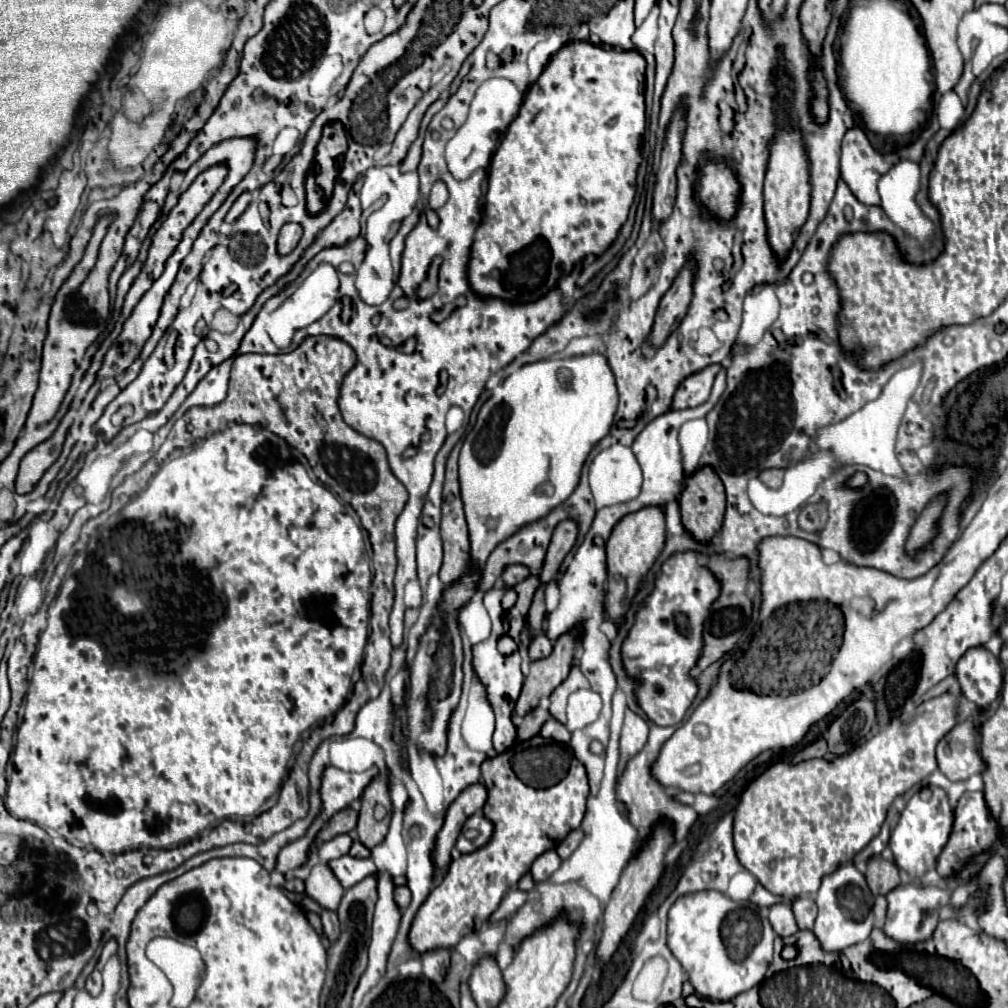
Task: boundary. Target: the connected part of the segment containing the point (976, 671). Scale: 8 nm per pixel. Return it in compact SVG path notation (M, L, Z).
M984 647L966 651L966 657L962 657L962 661L956 665L956 677L964 697L976 703L976 711L980 715L992 707L1002 689L1002 667Z

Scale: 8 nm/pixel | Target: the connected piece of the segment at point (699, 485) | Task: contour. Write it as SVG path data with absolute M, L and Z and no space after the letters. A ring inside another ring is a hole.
M704 465L704 467L696 469L690 477L686 477L684 491L680 493L678 503L680 503L682 523L684 523L686 531L692 533L702 543L710 541L712 535L720 529L722 517L726 511L726 493L724 493L724 485L722 485L720 477L716 475L716 471L710 465Z

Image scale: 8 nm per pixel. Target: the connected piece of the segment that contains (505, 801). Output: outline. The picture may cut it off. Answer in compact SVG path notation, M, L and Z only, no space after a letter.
M556 745L556 783L548 783L544 789L522 783L512 771L510 761L512 753L506 751L482 763L482 783L488 789L484 815L494 823L494 835L488 845L452 859L446 877L420 905L408 931L408 943L418 955L434 949L454 949L464 935L478 931L496 911L502 895L530 871L532 861L544 851L556 849L582 823L588 779L584 765L574 757L570 747Z

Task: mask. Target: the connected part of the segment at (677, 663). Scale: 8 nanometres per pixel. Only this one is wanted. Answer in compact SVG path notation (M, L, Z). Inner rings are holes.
M676 551L656 575L652 593L636 611L636 621L622 641L622 663L630 679L636 679L634 697L648 719L660 727L678 725L698 695L698 681L690 675L704 649L704 623L712 603L720 595L720 581L700 565L698 551Z

